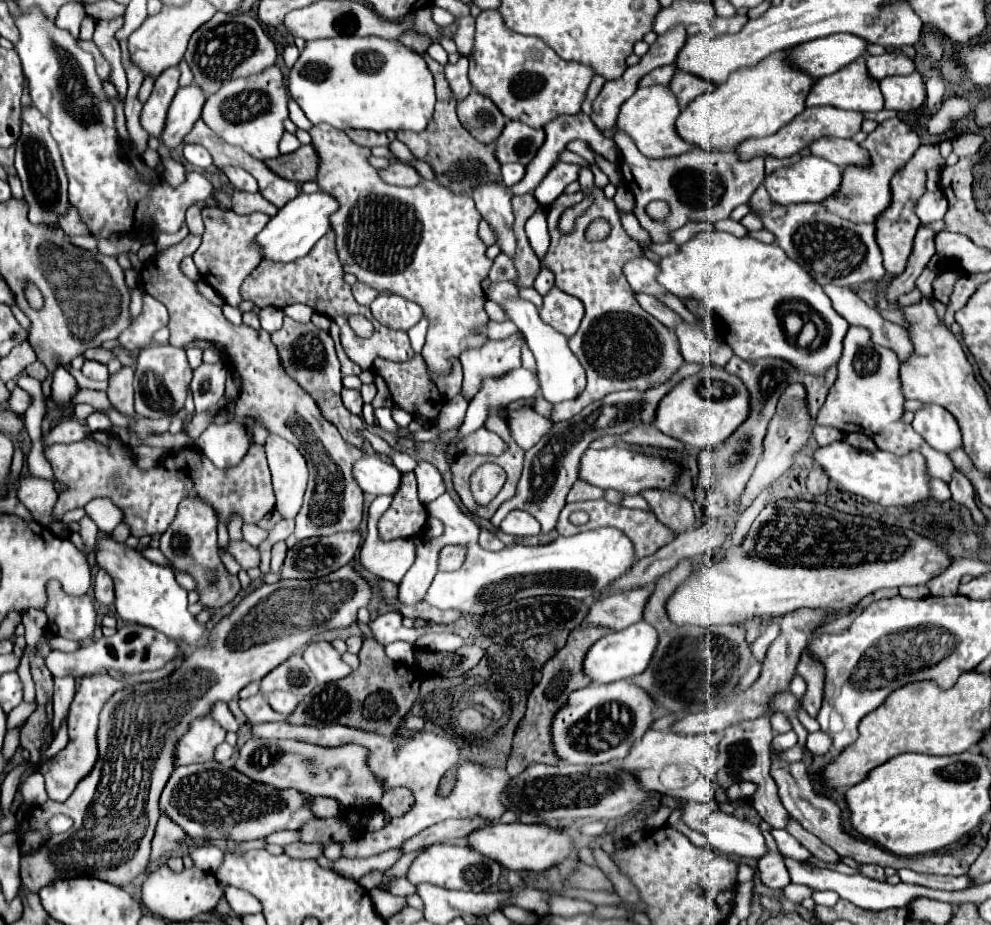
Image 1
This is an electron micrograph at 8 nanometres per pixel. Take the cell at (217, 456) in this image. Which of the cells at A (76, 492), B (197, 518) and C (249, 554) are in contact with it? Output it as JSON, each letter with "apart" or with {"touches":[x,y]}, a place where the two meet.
{"A":{"touches":[213,462]},"B":"apart","C":"apart"}

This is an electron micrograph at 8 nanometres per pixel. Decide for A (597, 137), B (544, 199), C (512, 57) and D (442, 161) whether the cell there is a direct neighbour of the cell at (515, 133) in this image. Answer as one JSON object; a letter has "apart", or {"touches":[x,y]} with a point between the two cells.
{"A":{"touches":[540,147]},"B":"apart","C":{"touches":[525,123]},"D":{"touches":[495,154]}}

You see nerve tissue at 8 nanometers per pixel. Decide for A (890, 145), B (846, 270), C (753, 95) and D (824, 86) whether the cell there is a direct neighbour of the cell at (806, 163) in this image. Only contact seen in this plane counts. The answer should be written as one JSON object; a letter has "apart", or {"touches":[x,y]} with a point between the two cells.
{"A":{"touches":[836,191]},"B":{"touches":[787,204]},"C":"apart","D":"apart"}

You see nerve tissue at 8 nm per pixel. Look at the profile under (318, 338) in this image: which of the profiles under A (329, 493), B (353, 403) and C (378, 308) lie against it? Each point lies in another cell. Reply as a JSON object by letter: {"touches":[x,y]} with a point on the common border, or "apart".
{"A":{"touches":[311,396]},"B":{"touches":[346,407]},"C":"apart"}

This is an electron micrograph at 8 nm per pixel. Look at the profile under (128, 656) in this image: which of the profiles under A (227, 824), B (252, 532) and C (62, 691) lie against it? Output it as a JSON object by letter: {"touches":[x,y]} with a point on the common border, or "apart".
{"A":"apart","B":"apart","C":{"touches":[67,677]}}

